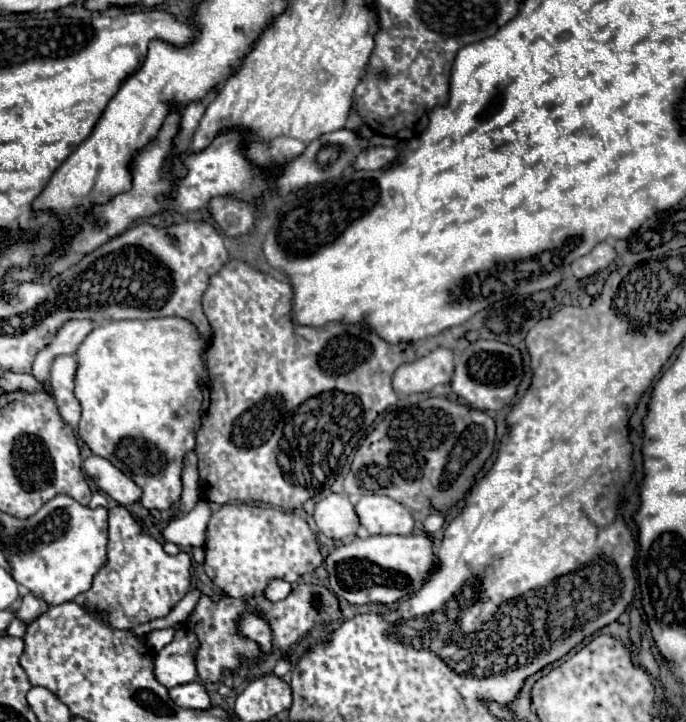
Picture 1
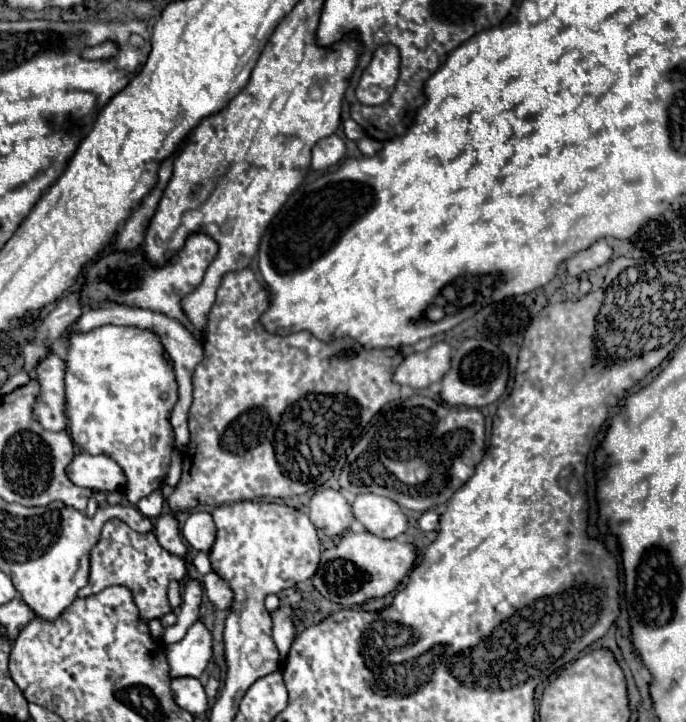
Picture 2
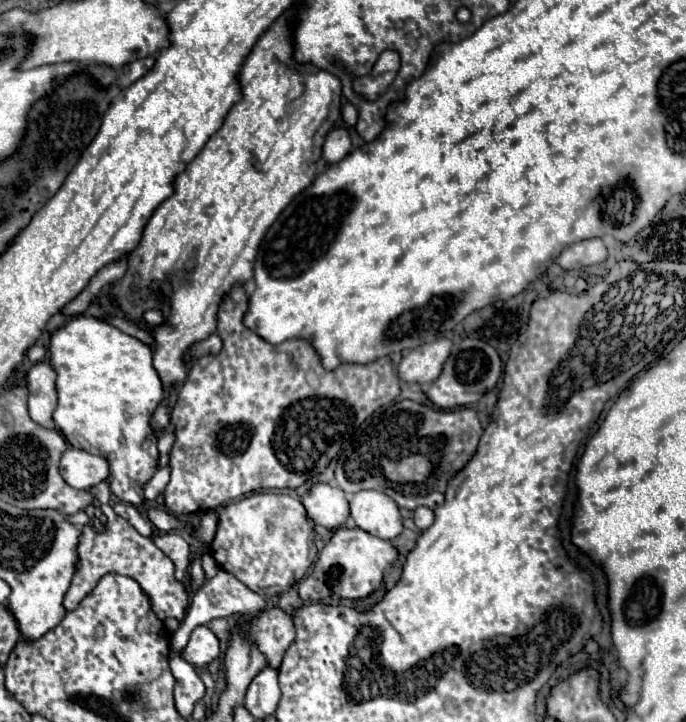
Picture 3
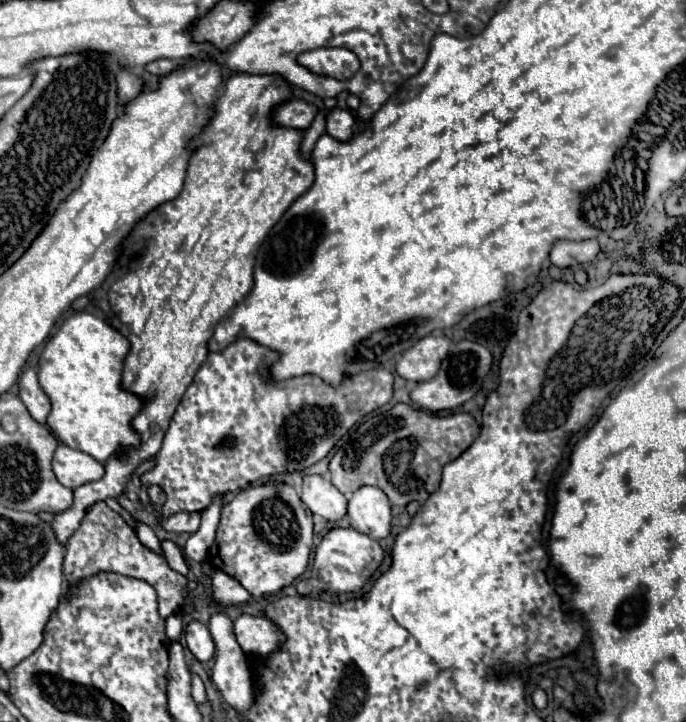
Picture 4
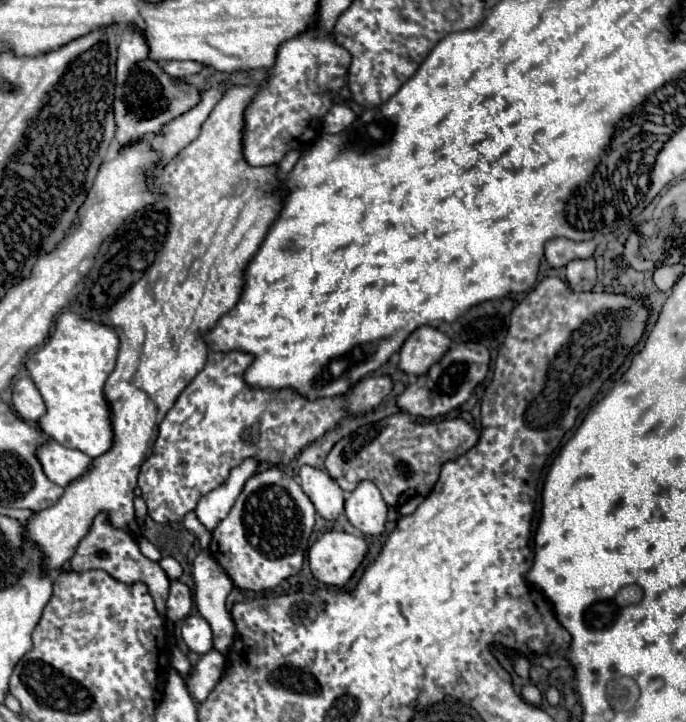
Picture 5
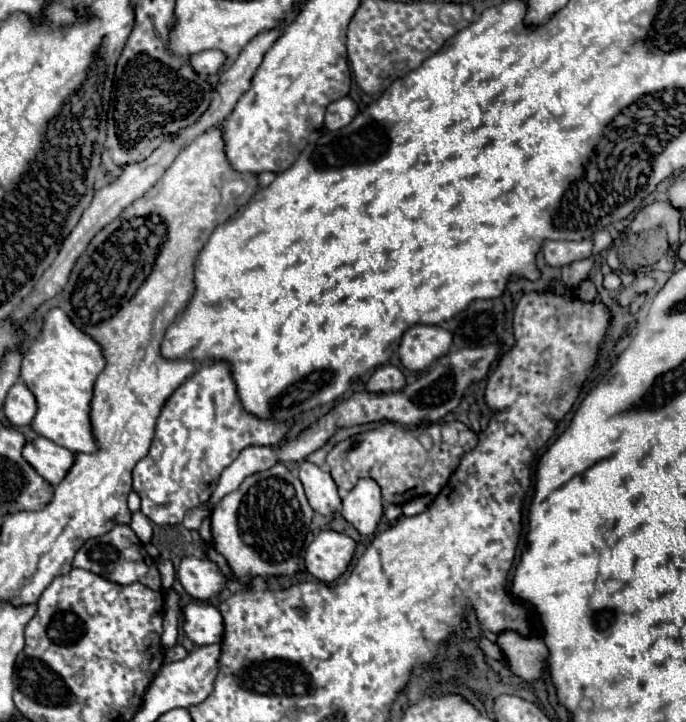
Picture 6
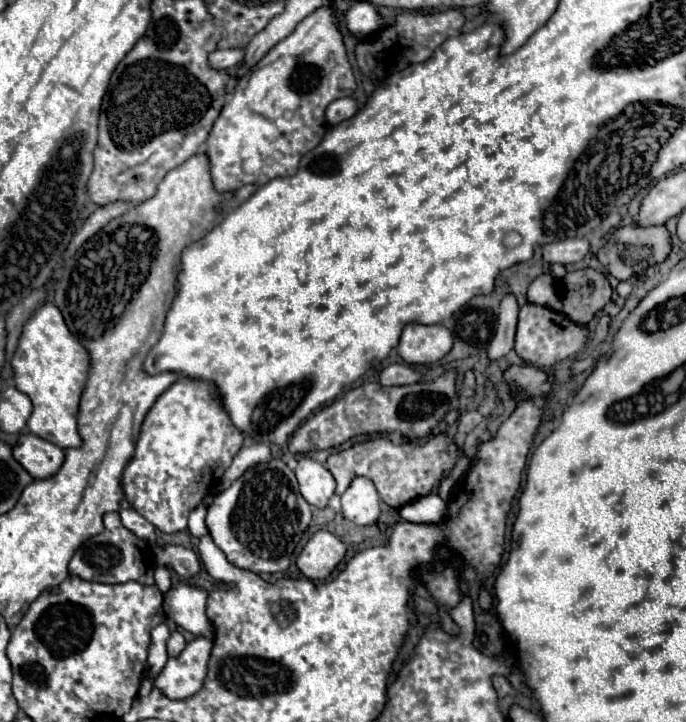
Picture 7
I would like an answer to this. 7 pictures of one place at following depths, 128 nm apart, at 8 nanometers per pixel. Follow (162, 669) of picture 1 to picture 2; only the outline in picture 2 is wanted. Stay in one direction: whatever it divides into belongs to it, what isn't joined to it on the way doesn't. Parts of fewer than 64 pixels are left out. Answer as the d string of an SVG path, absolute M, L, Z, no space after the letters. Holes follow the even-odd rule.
M202 622L188 628L180 642L164 644L170 678L200 678L212 658L212 634Z

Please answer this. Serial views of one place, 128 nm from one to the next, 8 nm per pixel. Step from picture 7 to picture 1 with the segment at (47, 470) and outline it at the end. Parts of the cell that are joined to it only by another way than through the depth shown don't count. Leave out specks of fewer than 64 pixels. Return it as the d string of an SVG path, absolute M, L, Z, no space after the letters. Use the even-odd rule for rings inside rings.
M90 456L82 464L84 472L92 476L92 480L98 484L102 492L106 492L110 498L114 498L122 506L132 506L140 500L142 490L124 476L116 466L112 466L108 460L100 456Z

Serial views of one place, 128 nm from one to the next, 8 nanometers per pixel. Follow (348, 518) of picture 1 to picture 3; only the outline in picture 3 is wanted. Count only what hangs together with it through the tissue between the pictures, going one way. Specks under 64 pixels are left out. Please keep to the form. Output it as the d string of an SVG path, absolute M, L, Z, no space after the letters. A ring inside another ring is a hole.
M314 484L306 496L302 496L302 504L308 512L308 516L330 530L338 530L344 526L344 522L350 516L348 500L340 488L334 488L330 484Z

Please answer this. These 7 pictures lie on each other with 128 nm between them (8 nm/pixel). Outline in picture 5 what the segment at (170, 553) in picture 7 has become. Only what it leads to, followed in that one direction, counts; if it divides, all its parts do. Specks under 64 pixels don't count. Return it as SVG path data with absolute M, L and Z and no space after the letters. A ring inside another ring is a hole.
M202 550L196 560L194 560L194 566L192 566L192 576L194 576L194 582L196 582L196 590L194 590L194 602L200 610L200 614L206 618L206 622L210 624L212 628L212 634L214 634L214 648L224 656L224 660L228 662L228 652L232 648L232 640L236 638L236 626L232 622L232 616L230 612L226 610L226 596L228 592L234 588L230 576L220 568L220 564L216 564L216 560L206 552Z

